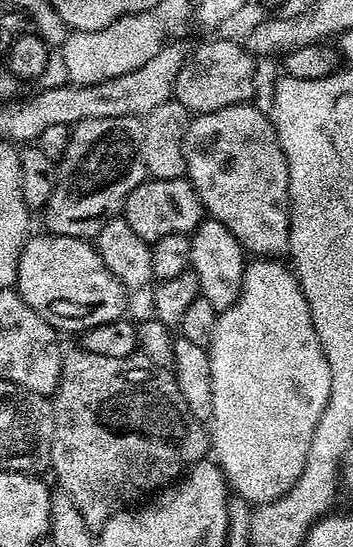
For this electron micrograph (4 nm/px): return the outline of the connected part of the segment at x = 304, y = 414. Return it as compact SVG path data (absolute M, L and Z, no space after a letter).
M253 258L246 263L241 296L227 311L218 315L215 338L211 338L211 346L208 349L211 358L211 390L215 394L215 406L211 421L211 456L217 467L224 472L230 489L240 499L249 501L253 506L275 502L295 486L299 474L303 474L303 466L307 462L307 450L311 450L311 438L315 434L315 426L319 426L319 418L323 414L323 410L327 406L327 398L331 394L331 366L327 366L327 358L323 354L321 343L315 334L307 298L299 286L296 272L288 263L281 263L285 262L277 258Z

